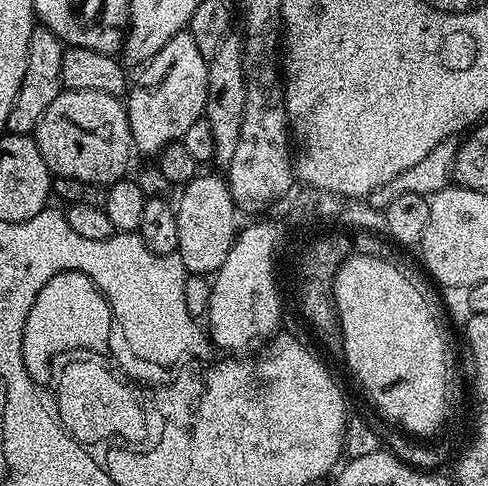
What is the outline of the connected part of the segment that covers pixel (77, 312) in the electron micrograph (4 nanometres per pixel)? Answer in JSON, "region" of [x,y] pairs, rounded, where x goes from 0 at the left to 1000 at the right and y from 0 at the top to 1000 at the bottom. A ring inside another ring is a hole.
{"region":[[[154,562],[154,578],[145,578],[145,591],[98,591],[88,586],[80,611],[72,611],[72,628],[55,644],[55,660],[47,677],[47,743],[61,780],[70,790],[84,792],[92,778],[102,778],[105,757],[111,753],[109,737],[131,722],[141,726],[207,726],[223,714],[223,679],[234,679],[232,644],[223,636],[223,621],[207,605],[205,588],[195,593],[191,623],[174,623],[174,599],[182,591],[170,586],[180,578],[174,566]],[[129,599],[162,599],[154,611],[154,623],[145,632],[141,611],[125,607]],[[174,720],[174,722],[166,722]],[[100,753],[102,763],[100,763]]]}

